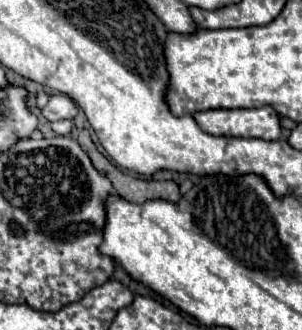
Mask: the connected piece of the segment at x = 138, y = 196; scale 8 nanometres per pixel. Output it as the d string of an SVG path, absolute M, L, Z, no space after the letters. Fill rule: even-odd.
M81 131L77 137L79 145L85 149L85 153L91 157L95 169L99 173L103 173L111 183L113 189L119 193L119 197L131 201L131 203L145 203L151 199L165 199L171 203L179 201L179 187L173 181L143 181L131 175L121 173L109 159L105 159L99 149L95 147L95 143L91 141L89 131Z

